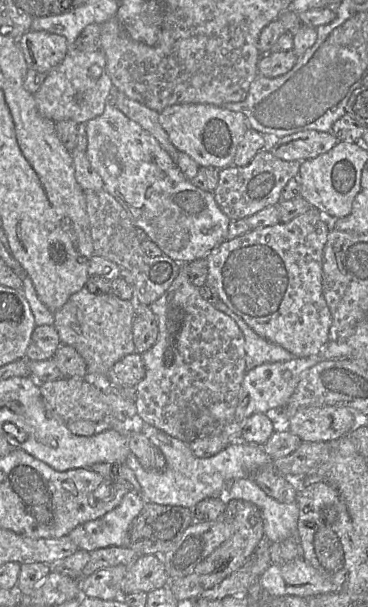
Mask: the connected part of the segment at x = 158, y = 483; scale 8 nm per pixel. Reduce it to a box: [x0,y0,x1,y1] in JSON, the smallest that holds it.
[125,421,273,509]

